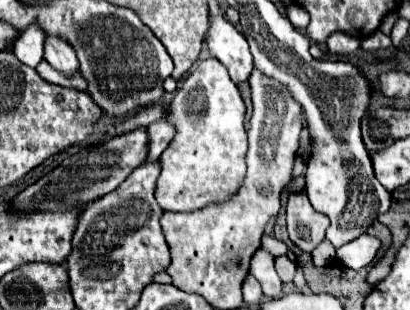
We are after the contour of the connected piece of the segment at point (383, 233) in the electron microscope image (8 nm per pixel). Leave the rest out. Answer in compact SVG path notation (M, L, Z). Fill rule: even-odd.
M378 220L366 230L368 234L372 234L372 236L376 236L376 238L380 238L380 242L382 242L382 252L392 244L392 236L390 236L390 230L384 226L384 224L380 224Z

